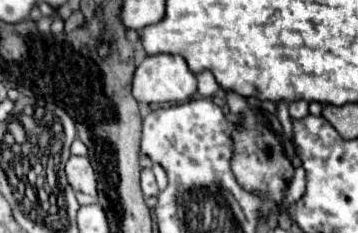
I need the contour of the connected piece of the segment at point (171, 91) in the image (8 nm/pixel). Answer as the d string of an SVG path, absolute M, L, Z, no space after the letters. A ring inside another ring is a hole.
M153 54L145 56L135 70L133 78L133 96L137 102L147 104L165 104L165 102L185 102L197 92L197 76L189 70L183 56L175 54Z

